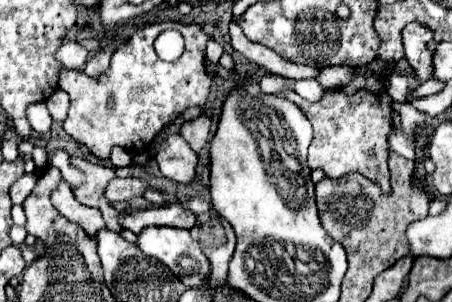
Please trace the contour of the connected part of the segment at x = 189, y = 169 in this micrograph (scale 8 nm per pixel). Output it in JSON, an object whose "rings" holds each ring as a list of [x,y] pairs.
{"rings":[[[171,134],[171,136],[163,138],[155,160],[165,178],[179,182],[179,184],[193,182],[195,168],[197,168],[197,154],[181,138],[181,134]]]}

